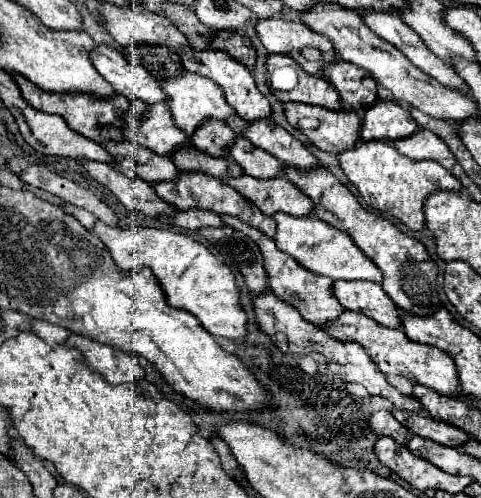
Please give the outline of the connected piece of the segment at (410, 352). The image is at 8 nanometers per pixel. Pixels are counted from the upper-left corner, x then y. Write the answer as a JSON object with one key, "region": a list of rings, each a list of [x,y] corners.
{"region":[[[344,311],[332,325],[326,325],[324,331],[340,341],[360,343],[384,375],[402,375],[402,377],[410,379],[412,383],[426,385],[426,387],[434,389],[436,393],[444,393],[444,395],[452,395],[452,397],[456,397],[460,393],[458,371],[456,371],[450,355],[442,353],[442,349],[438,349],[438,347],[410,341],[402,329],[388,329],[362,313]]]}

